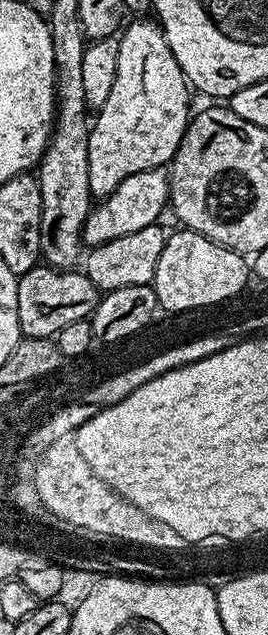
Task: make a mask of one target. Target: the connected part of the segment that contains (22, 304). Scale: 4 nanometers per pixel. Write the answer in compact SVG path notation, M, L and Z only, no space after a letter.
M39 263L17 279L21 332L27 337L52 338L60 329L67 327L67 323L86 320L102 296L102 290L97 289L83 271L54 269L52 265Z

